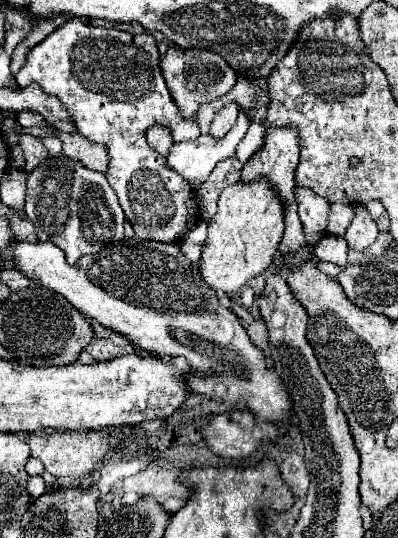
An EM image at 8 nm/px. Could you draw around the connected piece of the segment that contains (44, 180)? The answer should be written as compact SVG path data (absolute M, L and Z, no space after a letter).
M65 156L61 158L49 158L47 164L39 164L27 180L27 198L25 198L25 214L29 220L33 220L37 230L39 242L53 242L59 246L65 254L67 264L75 264L85 254L97 254L103 246L109 246L117 240L123 240L123 210L119 206L119 200L109 186L103 172L95 172L85 168L83 164L69 160Z

